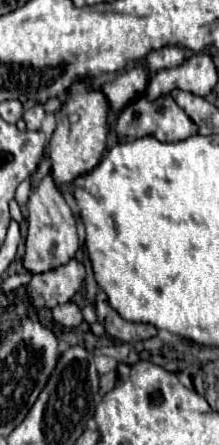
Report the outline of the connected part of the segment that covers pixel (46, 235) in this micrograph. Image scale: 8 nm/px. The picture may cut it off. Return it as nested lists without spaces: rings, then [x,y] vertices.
[[[48,171],[36,185],[32,185],[28,197],[28,239],[26,239],[26,255],[24,267],[30,273],[46,273],[68,263],[78,251],[78,233],[76,233],[76,217],[68,207],[62,191],[58,189],[52,173]]]

